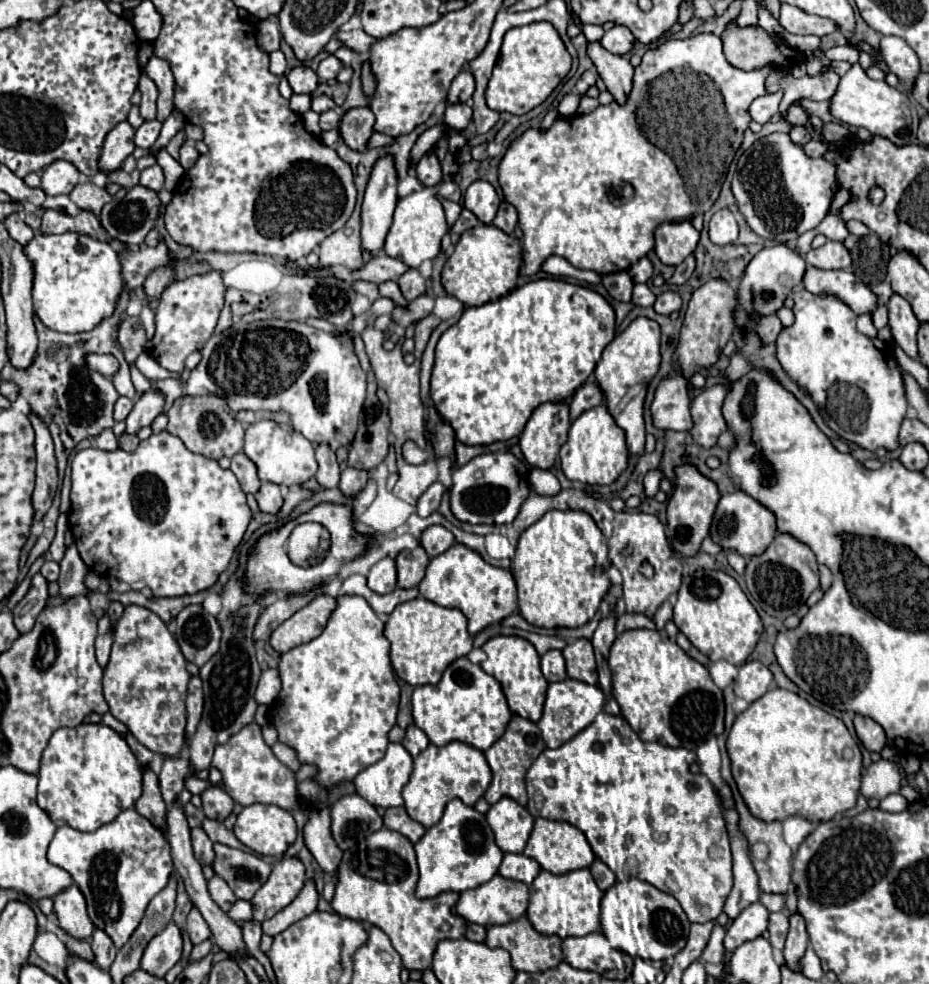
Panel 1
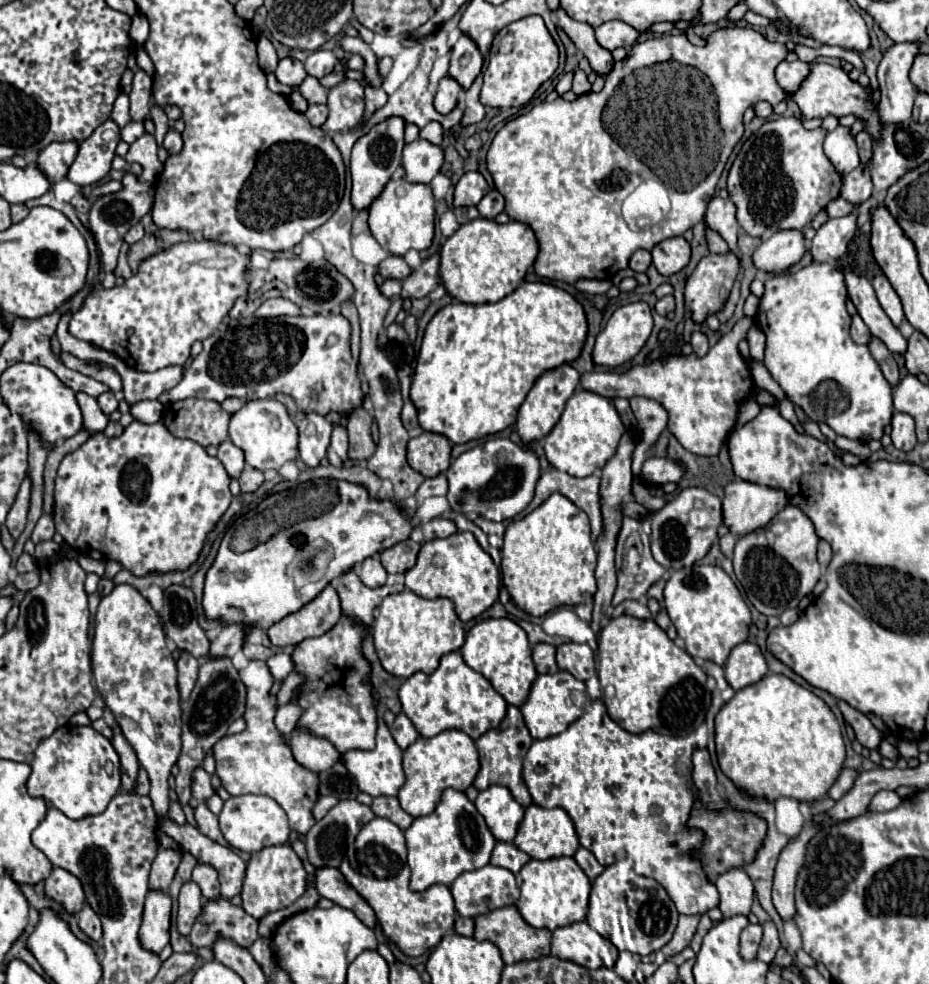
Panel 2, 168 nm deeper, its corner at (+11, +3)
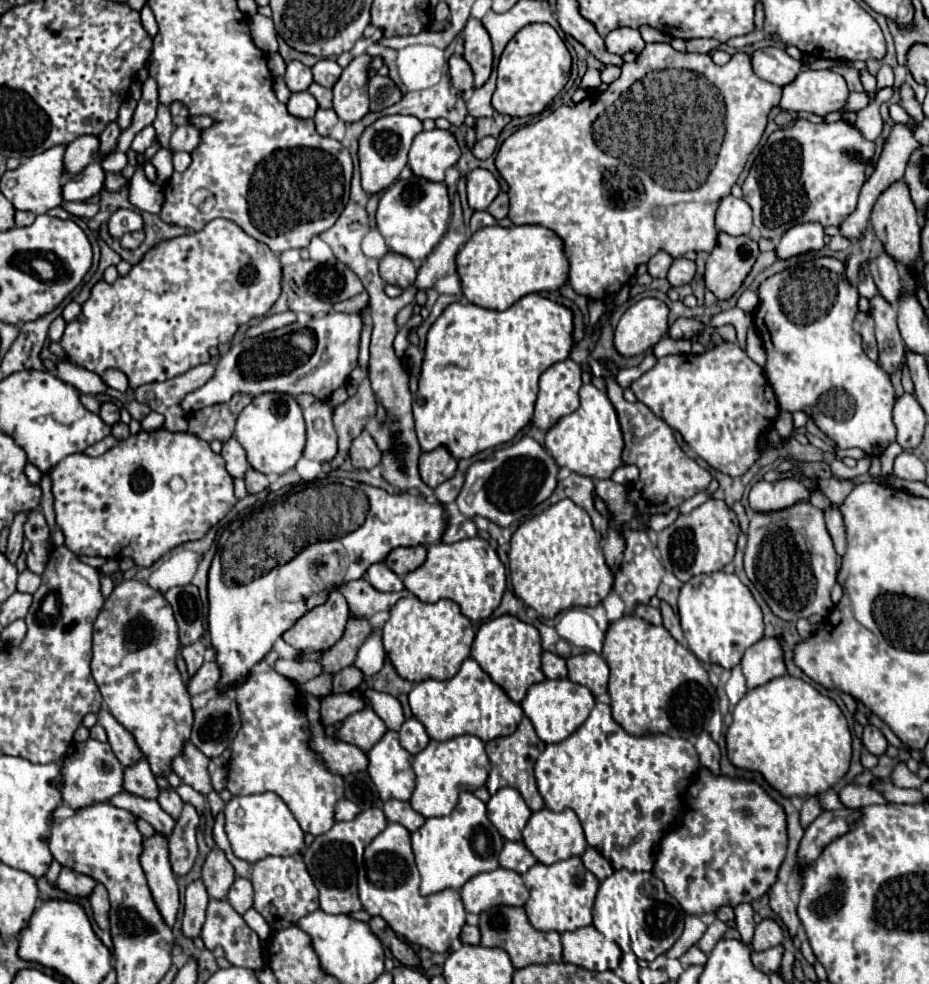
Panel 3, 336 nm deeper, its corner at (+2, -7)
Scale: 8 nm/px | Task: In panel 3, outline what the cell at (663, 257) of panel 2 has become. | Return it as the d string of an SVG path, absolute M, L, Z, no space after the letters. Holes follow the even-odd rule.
M679 257L673 261L673 265L669 267L669 273L667 273L667 281L673 285L673 287L679 287L679 285L687 285L695 275L695 261L689 261L685 257Z

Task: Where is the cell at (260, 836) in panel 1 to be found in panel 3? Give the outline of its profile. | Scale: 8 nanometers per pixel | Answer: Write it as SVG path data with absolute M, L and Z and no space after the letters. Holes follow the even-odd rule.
M259 793L247 797L233 797L225 805L225 833L229 837L233 853L249 863L255 863L269 855L295 855L303 849L303 831L295 821L289 807L275 793Z

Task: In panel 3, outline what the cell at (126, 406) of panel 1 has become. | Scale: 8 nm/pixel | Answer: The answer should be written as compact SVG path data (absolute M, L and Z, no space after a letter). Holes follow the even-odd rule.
M107 401L107 403L103 403L103 405L101 405L99 417L101 417L107 425L115 425L115 423L119 421L119 407L117 407L115 403Z

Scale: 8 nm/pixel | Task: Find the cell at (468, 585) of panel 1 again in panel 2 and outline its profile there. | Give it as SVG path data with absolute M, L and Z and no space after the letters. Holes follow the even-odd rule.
M454 533L446 539L426 541L418 553L416 565L408 569L404 575L406 575L406 587L412 593L424 599L436 599L436 597L452 599L456 605L456 613L462 621L478 617L498 599L498 585L500 585L498 567L494 565L492 557L480 547L480 543L472 533ZM438 557L442 557L444 561L440 563Z

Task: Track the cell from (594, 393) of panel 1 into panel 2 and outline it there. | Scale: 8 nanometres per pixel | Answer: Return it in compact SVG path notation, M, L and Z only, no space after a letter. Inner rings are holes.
M742 317L716 345L708 349L704 357L690 353L688 357L666 355L644 365L634 365L626 373L594 371L582 377L582 387L596 391L604 397L646 397L658 401L668 411L668 429L680 441L680 445L696 455L718 455L728 447L728 437L736 425L738 409L754 393L754 379L746 359L738 351L738 343L746 337L746 331L754 325L750 317Z

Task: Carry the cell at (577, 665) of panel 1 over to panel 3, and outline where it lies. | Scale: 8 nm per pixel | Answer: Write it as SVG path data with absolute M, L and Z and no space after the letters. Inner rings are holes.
M589 651L589 653L569 657L567 669L569 669L569 679L579 685L589 687L595 697L607 691L609 667L601 655Z

